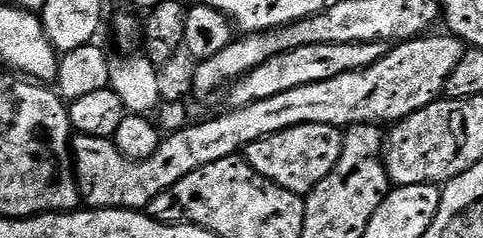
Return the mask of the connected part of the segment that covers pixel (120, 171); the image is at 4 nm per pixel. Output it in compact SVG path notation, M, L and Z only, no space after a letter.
M420 36L400 41L396 50L388 49L387 54L377 60L377 64L364 70L349 72L345 76L333 76L333 80L321 80L321 84L305 84L301 88L292 88L290 92L280 92L277 96L269 96L269 100L257 100L236 110L227 108L224 109L224 114L219 114L216 118L207 118L196 126L188 124L182 130L172 130L160 141L157 152L153 152L153 156L149 156L149 160L144 162L134 162L121 156L121 152L110 138L75 134L71 143L71 156L82 205L92 210L142 211L161 192L165 192L165 188L173 188L177 180L189 176L189 172L197 172L197 168L205 168L205 164L217 164L217 160L236 157L240 152L246 151L249 144L282 130L297 128L301 124L325 124L346 128L400 122L402 118L408 118L410 114L425 108L443 94L443 85L449 78L449 72L453 72L457 60L461 60L463 55L465 46L458 38L431 37Z

